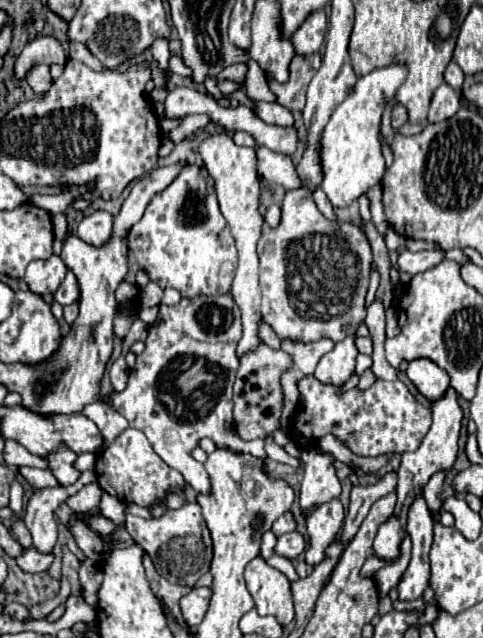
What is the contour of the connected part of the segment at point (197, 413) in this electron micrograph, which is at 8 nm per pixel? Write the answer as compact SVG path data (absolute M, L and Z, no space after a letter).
M213 295L213 297L193 297L193 299L181 299L179 305L161 305L157 321L149 327L149 335L145 339L145 351L137 357L135 369L129 373L127 389L123 393L113 393L111 405L115 411L119 411L131 427L143 431L153 445L155 453L161 455L161 459L177 469L185 485L193 487L197 493L209 493L211 481L207 471L201 463L197 463L191 457L191 451L199 445L199 439L209 437L215 441L221 449L233 449L233 451L247 451L247 453L259 453L261 447L257 443L255 449L251 449L245 441L239 439L239 435L233 431L233 383L235 373L239 367L239 359L235 355L235 347L239 343L241 333L241 317L239 307L235 305L231 295Z

